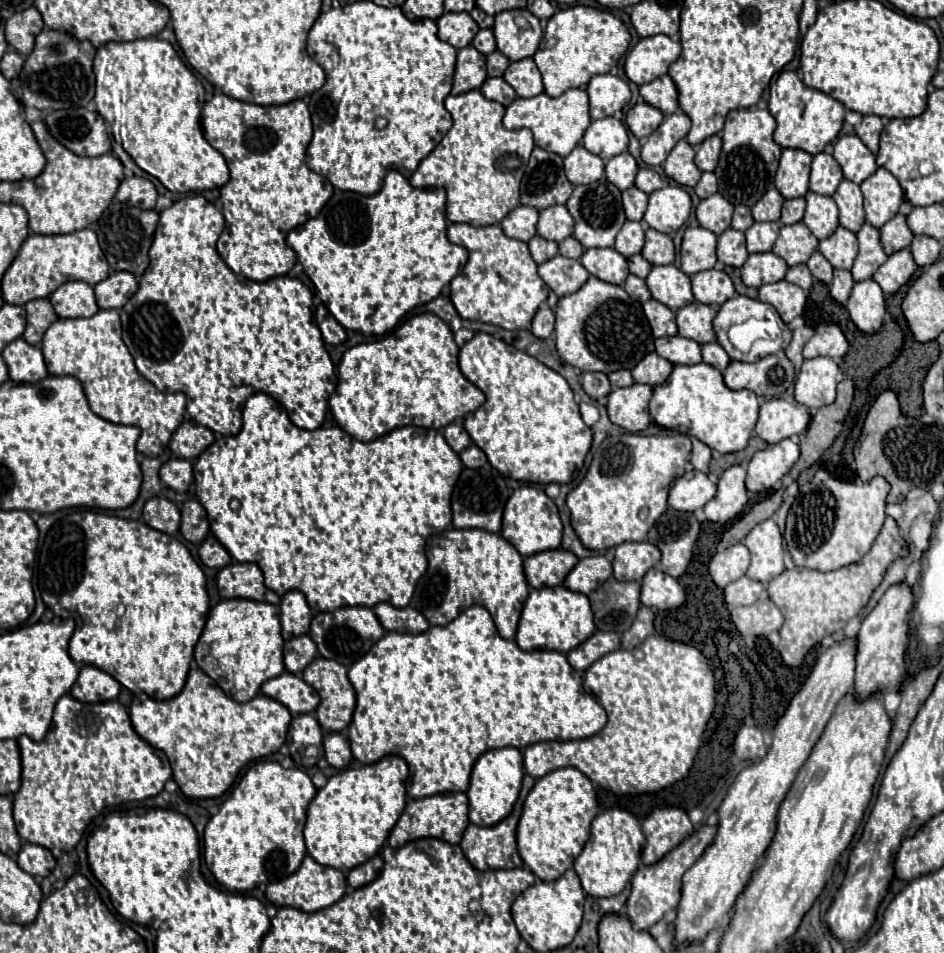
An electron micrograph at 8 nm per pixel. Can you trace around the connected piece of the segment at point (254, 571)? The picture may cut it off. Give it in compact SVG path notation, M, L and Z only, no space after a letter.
M230 563L230 567L222 567L218 571L218 591L224 599L244 597L266 603L280 603L280 597L264 585L262 571L256 563Z

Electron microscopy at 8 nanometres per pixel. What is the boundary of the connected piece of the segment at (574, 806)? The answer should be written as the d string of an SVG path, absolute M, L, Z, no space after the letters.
M574 767L556 769L536 781L530 789L516 829L518 853L524 865L542 881L558 879L572 867L590 835L590 823L598 813L592 781Z

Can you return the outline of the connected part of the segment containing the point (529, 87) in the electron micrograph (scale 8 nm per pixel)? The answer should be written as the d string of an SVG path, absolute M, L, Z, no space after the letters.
M530 57L510 63L510 67L504 73L504 79L508 85L512 85L518 97L536 97L544 91L540 71Z

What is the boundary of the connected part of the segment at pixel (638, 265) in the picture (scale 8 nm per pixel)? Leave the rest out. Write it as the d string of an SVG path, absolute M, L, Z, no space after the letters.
M632 255L632 257L628 257L628 265L630 265L630 273L638 275L640 279L646 279L648 273L650 273L650 269L652 269L652 265L650 265L642 255Z

